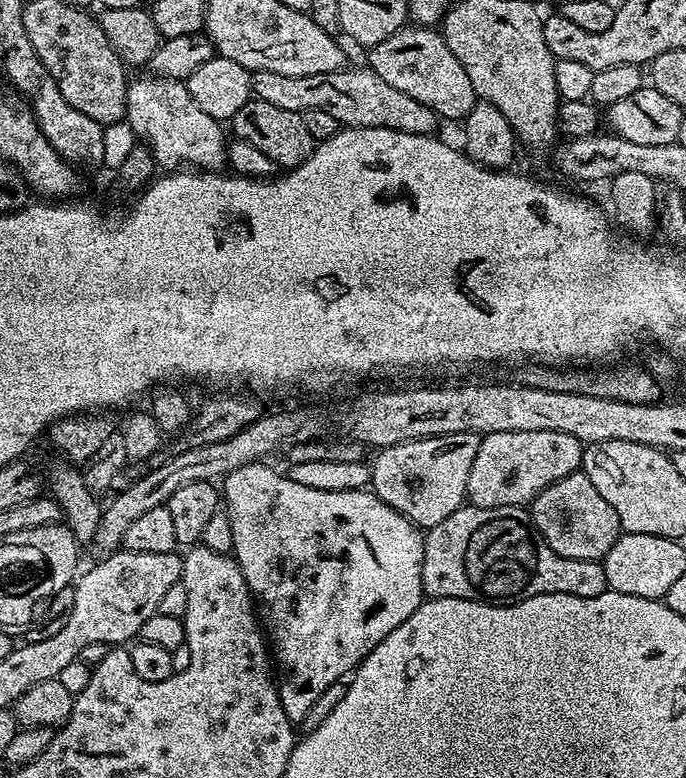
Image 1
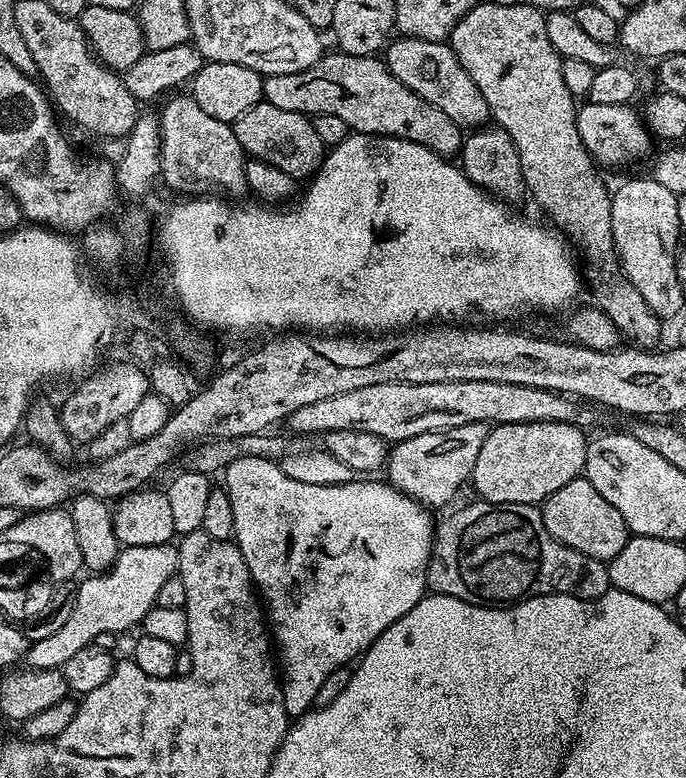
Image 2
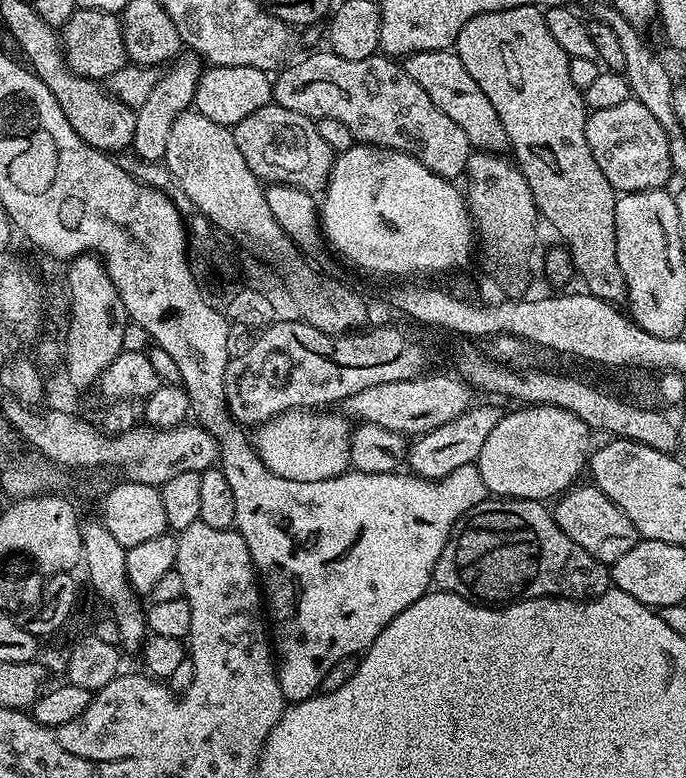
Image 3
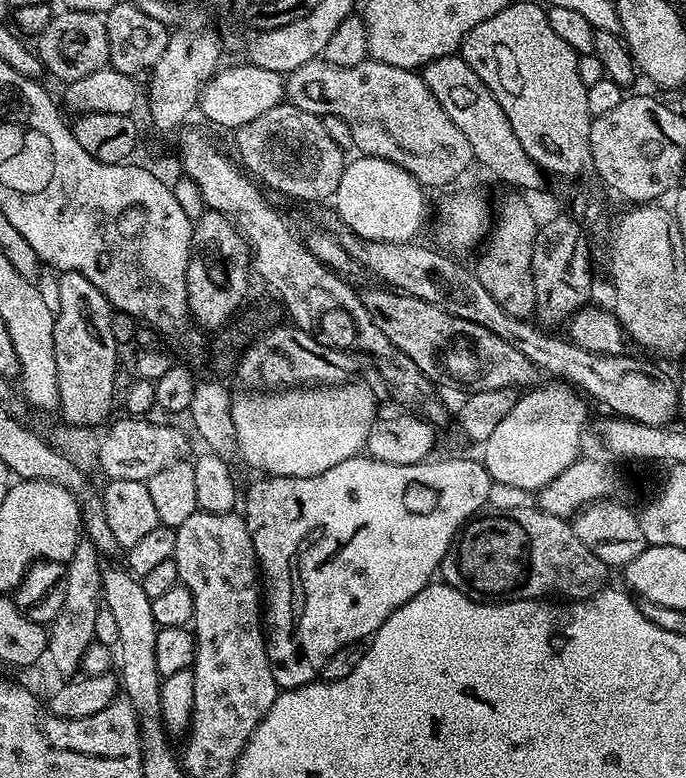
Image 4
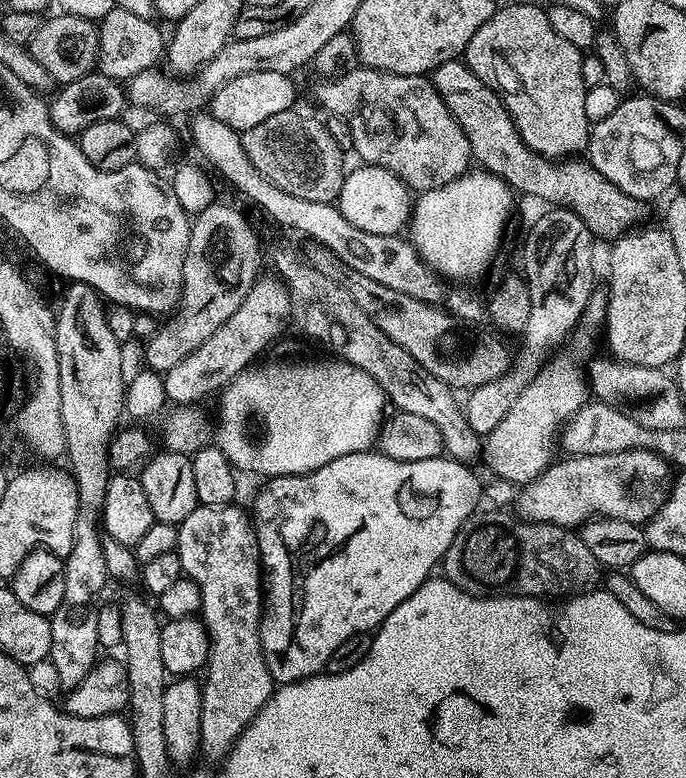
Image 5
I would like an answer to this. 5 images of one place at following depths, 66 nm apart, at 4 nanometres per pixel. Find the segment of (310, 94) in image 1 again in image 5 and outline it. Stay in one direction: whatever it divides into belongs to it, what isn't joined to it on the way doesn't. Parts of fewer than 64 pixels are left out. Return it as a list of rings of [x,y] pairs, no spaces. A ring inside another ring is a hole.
[[[356,66],[353,72],[347,72],[324,82],[316,96],[325,108],[325,113],[341,116],[348,123],[352,135],[351,151],[357,152],[364,164],[390,170],[390,174],[397,176],[416,194],[446,186],[446,182],[454,182],[454,178],[469,171],[473,163],[470,142],[466,134],[462,134],[462,126],[458,126],[454,114],[450,114],[446,102],[442,102],[438,90],[427,75],[403,76],[363,66]]]

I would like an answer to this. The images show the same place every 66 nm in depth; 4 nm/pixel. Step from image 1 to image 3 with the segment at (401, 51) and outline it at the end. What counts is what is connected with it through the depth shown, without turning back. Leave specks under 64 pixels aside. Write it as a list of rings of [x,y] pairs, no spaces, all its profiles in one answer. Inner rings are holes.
[[[443,48],[412,52],[409,56],[403,57],[402,63],[406,74],[410,74],[410,78],[414,78],[414,82],[418,82],[422,90],[426,90],[426,94],[430,94],[434,106],[438,106],[442,114],[449,116],[465,132],[473,149],[500,154],[508,148],[506,130],[502,130],[498,110],[490,106],[490,98],[486,98],[478,82],[470,78],[470,70],[462,66],[462,58],[458,58],[455,51]]]

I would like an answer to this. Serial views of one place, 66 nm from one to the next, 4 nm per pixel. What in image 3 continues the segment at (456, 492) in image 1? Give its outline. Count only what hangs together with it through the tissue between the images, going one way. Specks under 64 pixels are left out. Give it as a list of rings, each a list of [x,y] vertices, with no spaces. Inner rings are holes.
[[[479,404],[465,410],[458,418],[423,433],[415,441],[417,444],[413,443],[409,447],[406,457],[407,467],[415,475],[422,476],[426,480],[440,480],[446,474],[458,470],[458,466],[475,464],[482,454],[482,446],[486,446],[486,438],[490,438],[490,430],[498,426],[502,415],[501,409],[496,409],[492,404]]]

